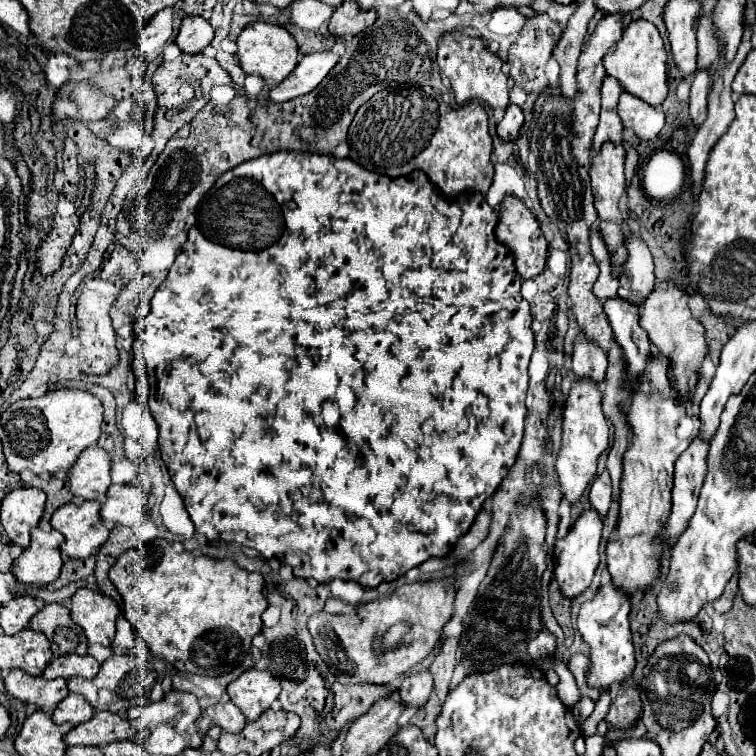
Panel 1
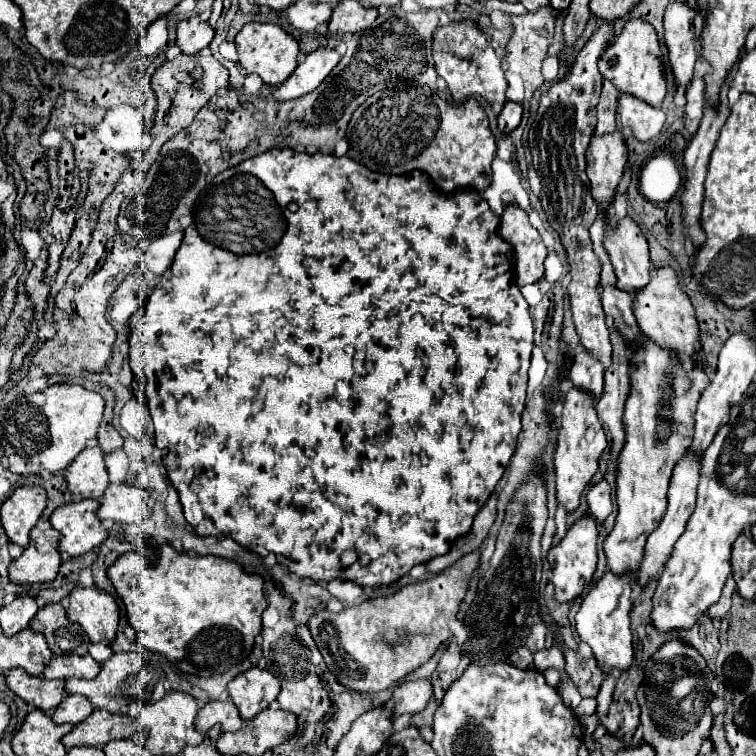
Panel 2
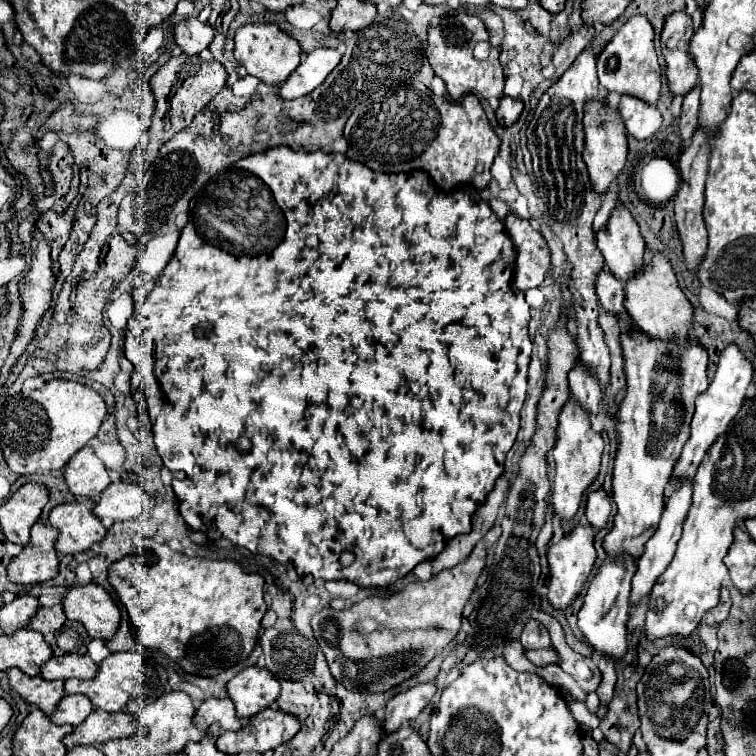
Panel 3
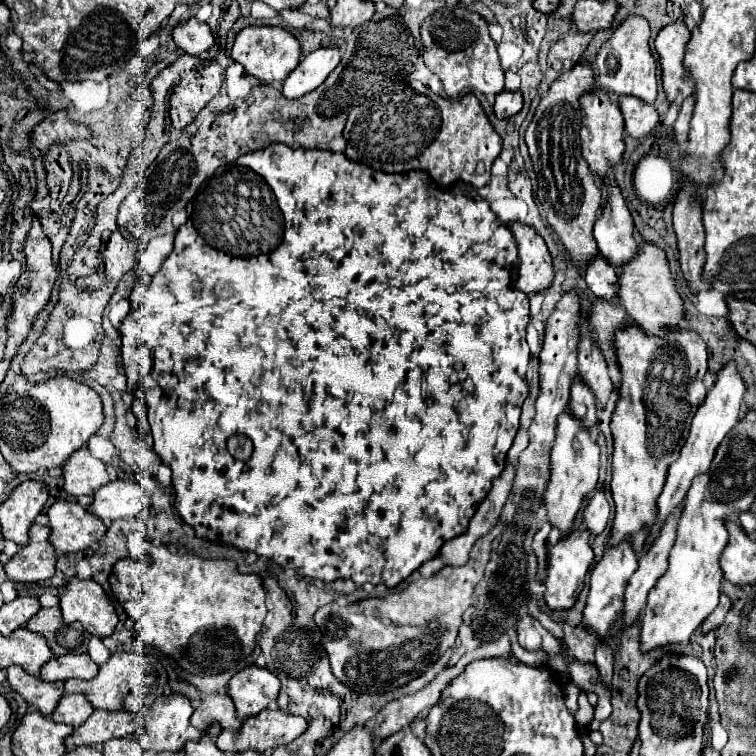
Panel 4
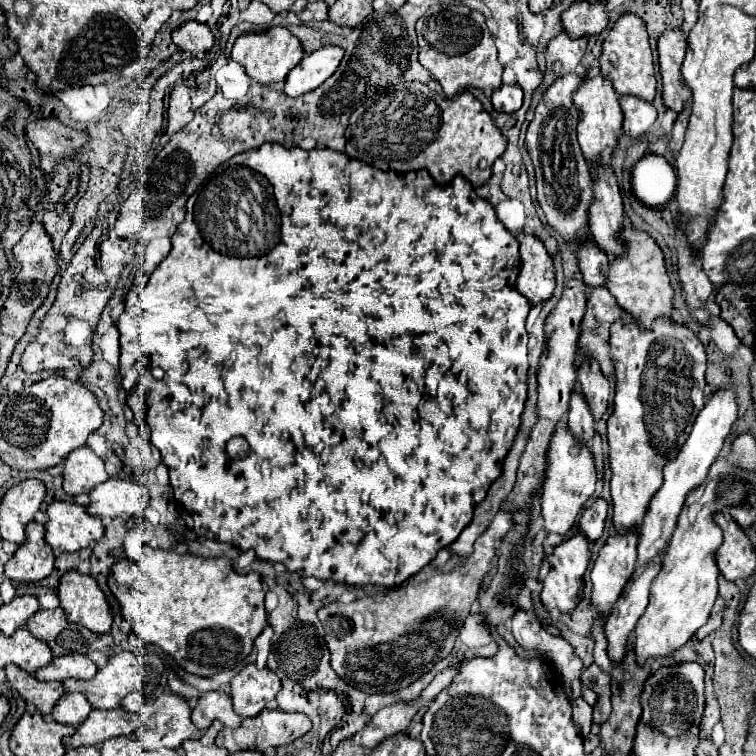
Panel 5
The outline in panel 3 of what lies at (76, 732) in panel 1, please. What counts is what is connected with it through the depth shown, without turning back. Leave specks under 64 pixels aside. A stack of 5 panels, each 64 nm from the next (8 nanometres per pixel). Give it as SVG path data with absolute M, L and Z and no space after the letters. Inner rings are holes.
M94 710L78 728L74 728L72 734L64 738L64 744L68 750L72 750L76 744L90 744L100 746L114 738L128 738L136 732L134 718L124 712L104 712Z

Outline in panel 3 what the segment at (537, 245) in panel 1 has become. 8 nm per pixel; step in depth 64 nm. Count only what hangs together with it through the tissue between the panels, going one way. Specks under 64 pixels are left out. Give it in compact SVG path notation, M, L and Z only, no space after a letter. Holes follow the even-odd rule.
M508 216L504 224L518 254L514 278L516 288L538 288L546 280L546 272L550 268L550 250L546 246L546 240L530 226L528 220L522 220L518 216Z

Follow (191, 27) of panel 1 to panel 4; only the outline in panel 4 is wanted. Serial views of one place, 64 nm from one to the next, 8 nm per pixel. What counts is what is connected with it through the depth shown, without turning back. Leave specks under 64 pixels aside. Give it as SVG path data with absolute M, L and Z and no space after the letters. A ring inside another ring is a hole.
M190 18L178 24L172 30L172 38L178 48L182 48L186 54L192 54L192 56L206 52L214 44L214 34L210 26L198 22L196 18Z

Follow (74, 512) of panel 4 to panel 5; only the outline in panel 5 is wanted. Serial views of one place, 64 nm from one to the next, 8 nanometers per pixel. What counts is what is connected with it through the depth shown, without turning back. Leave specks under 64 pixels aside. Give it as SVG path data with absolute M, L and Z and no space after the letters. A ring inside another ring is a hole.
M52 502L46 508L46 542L60 552L76 552L100 540L104 526L98 516L86 512L80 504Z

